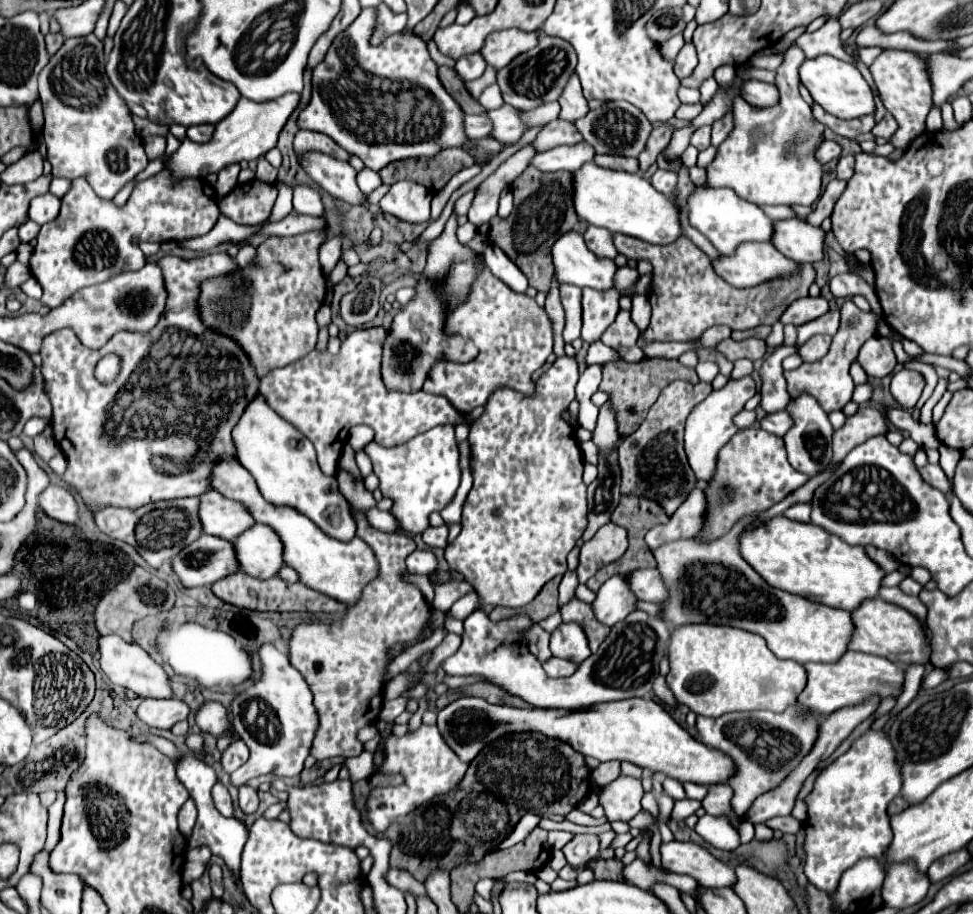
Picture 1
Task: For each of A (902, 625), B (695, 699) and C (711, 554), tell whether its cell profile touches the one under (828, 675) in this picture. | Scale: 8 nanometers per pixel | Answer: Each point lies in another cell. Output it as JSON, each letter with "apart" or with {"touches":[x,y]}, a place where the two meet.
{"A":{"touches":[876,656]},"B":{"touches":[805,682]},"C":{"touches":[826,662]}}

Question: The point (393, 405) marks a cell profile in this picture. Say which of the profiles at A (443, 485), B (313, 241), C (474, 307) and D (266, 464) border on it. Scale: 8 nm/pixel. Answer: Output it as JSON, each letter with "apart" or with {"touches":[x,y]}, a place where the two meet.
{"A":{"touches":[412,438]},"B":{"touches":[288,364]},"C":{"touches":[446,400]},"D":{"touches":[300,432]}}

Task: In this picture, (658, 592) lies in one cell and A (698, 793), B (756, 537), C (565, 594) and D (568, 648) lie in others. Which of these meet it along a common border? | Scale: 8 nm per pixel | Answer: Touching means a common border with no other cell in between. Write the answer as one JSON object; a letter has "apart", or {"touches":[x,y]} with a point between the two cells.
{"A":"apart","B":"apart","C":"apart","D":"apart"}

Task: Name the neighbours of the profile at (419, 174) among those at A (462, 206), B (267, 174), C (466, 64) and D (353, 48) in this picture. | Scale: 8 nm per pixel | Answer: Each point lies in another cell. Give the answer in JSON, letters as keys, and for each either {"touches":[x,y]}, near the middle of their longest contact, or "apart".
{"A":"apart","B":"apart","C":"apart","D":{"touches":[421,156]}}

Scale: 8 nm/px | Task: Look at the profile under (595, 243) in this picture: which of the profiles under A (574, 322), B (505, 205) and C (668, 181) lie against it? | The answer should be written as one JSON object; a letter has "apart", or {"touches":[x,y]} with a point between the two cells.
{"A":"apart","B":"apart","C":"apart"}

